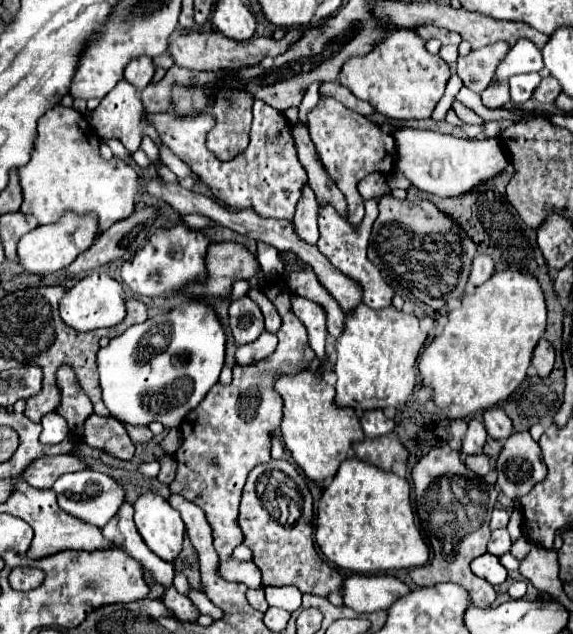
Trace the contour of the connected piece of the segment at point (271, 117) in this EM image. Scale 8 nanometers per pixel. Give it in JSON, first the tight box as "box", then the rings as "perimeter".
{"box":[144,101,306,219],"perimeter":[[[264,101],[254,103],[254,123],[250,131],[250,145],[248,149],[234,157],[232,161],[220,161],[210,153],[204,145],[206,133],[214,125],[210,115],[196,115],[196,117],[176,117],[170,113],[156,113],[144,115],[146,123],[154,125],[158,137],[164,147],[168,147],[174,155],[178,155],[200,179],[212,189],[216,199],[222,205],[234,211],[254,209],[260,217],[274,217],[274,219],[292,219],[294,207],[300,197],[302,185],[306,183],[306,171],[298,161],[294,139],[290,135],[290,125],[278,109],[270,107]]]}

